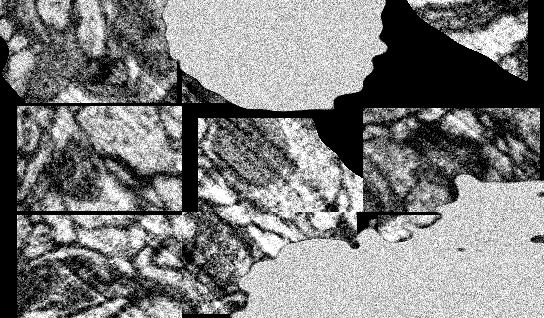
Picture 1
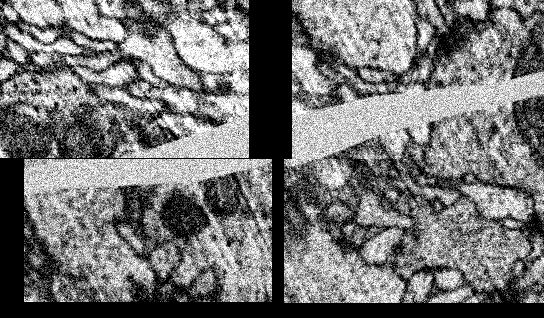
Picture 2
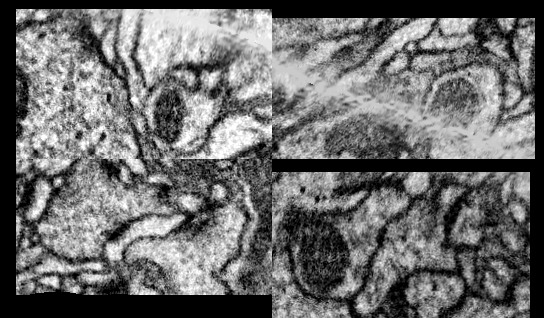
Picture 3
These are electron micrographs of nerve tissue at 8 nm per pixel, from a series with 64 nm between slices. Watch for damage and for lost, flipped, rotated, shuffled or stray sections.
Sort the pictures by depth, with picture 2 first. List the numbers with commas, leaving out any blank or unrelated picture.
2, 3, 1

